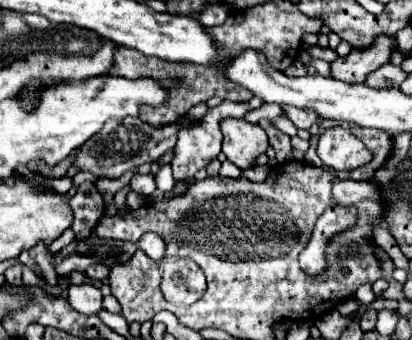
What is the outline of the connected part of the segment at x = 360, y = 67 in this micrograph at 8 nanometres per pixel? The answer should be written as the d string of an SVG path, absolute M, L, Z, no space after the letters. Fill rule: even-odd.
M387 35L375 37L375 41L365 49L351 49L347 57L335 59L333 65L333 77L349 83L361 83L365 81L367 73L389 63L391 55L395 51L395 39Z

